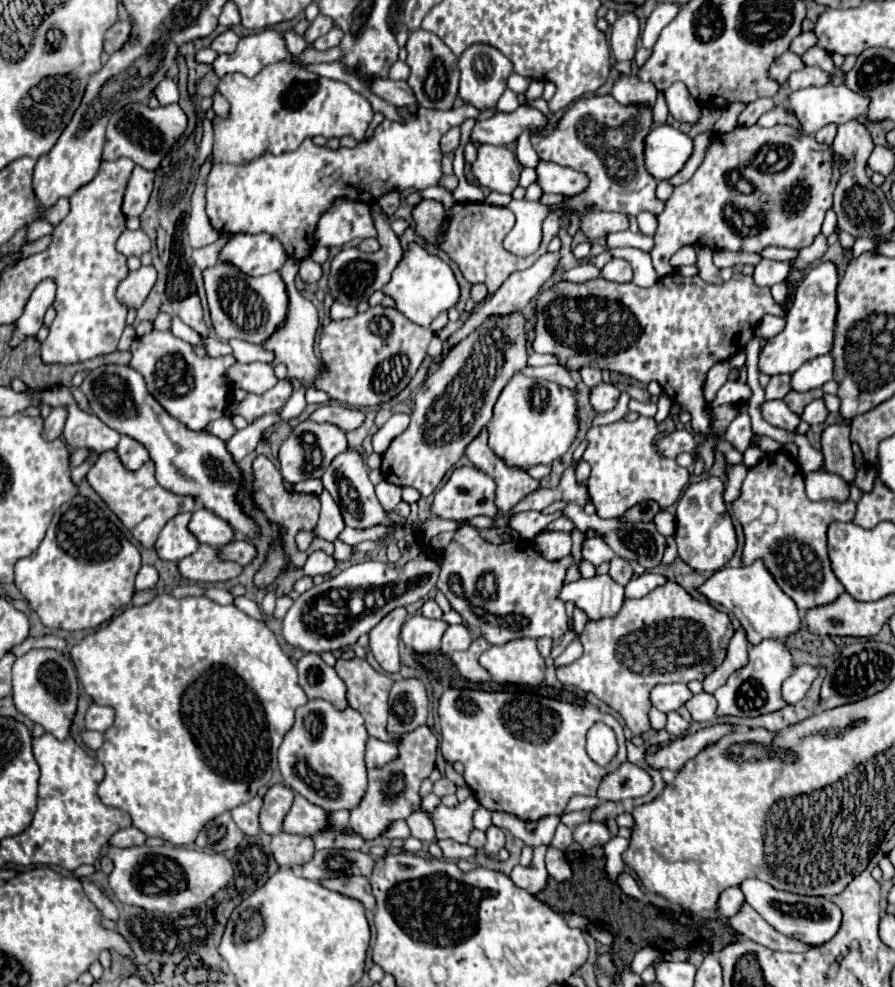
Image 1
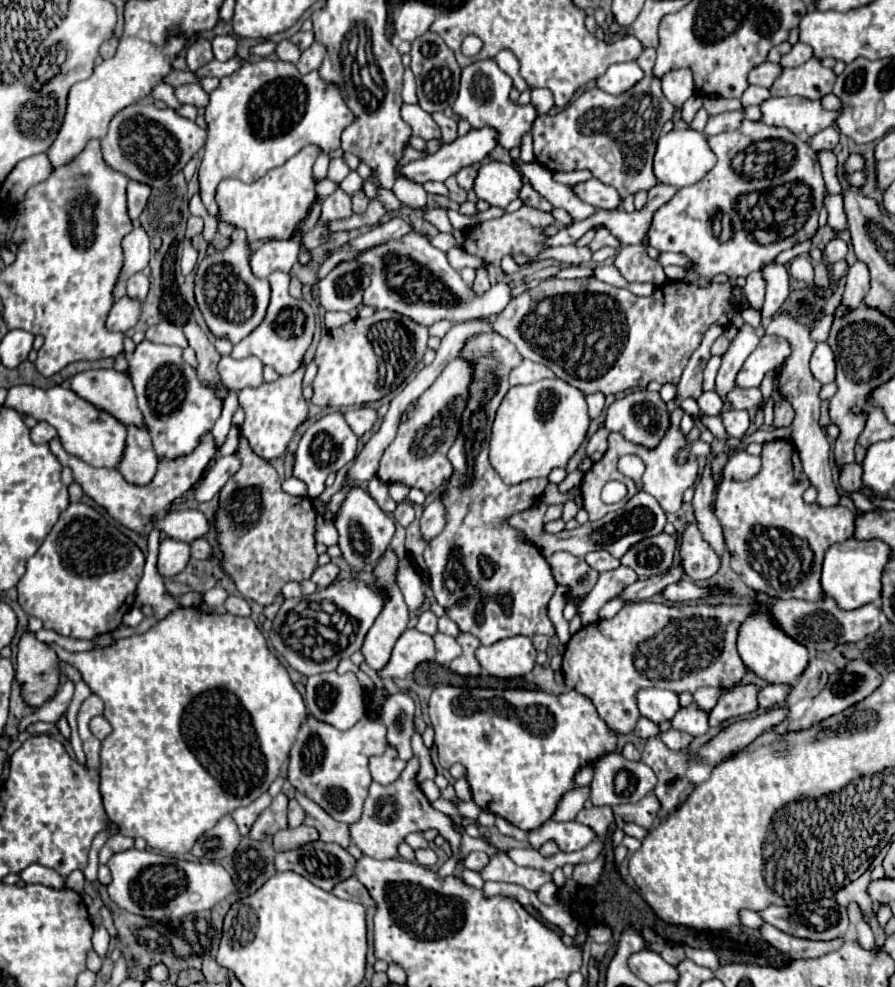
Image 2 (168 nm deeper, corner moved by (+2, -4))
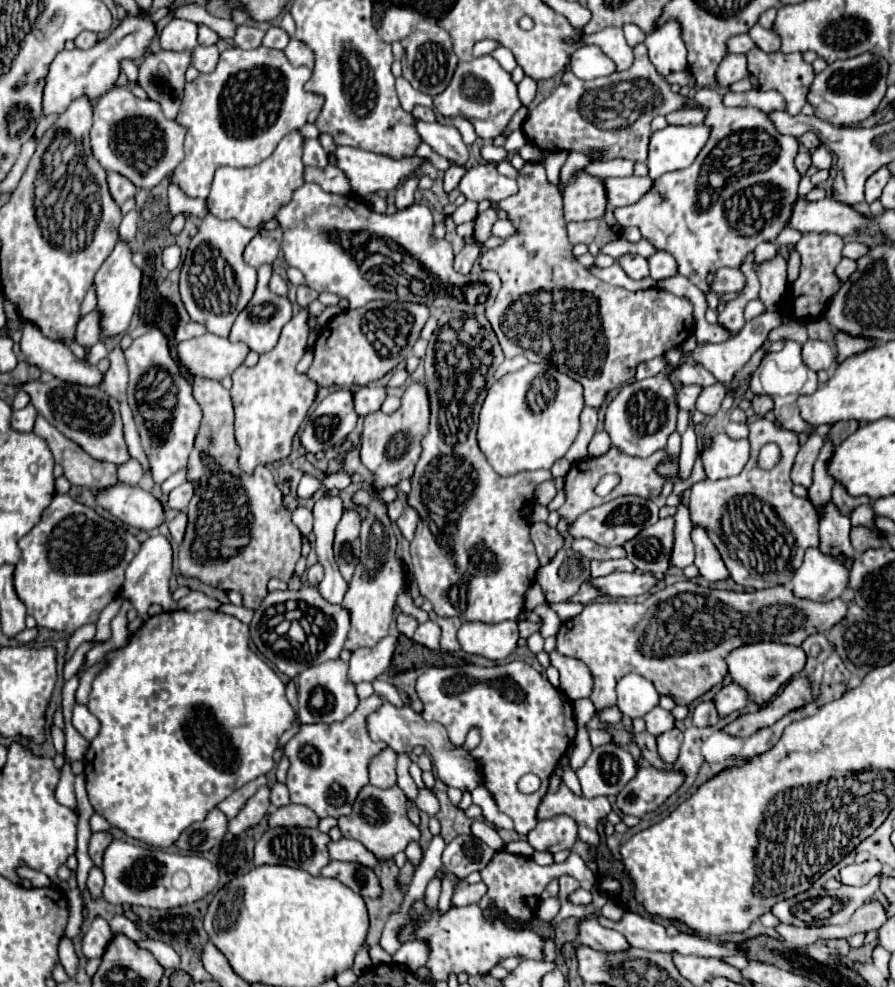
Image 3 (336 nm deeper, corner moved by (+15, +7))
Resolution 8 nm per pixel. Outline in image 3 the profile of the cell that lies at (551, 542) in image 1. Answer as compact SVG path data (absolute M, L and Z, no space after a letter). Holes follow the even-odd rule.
M560 549L546 565L538 569L536 583L542 587L548 603L568 601L590 577L590 561L574 549Z

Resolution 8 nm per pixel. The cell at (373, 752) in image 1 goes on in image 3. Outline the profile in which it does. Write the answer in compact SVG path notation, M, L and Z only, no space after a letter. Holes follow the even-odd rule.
M384 747L378 755L372 757L368 765L370 783L380 789L388 789L396 785L396 751L392 747Z

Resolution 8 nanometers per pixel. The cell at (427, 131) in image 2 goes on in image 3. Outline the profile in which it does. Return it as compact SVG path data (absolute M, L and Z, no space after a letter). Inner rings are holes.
M414 119L414 127L424 143L428 143L438 155L446 157L452 163L464 165L468 159L468 147L464 145L458 129L452 125L442 125L438 121L426 123L420 119Z

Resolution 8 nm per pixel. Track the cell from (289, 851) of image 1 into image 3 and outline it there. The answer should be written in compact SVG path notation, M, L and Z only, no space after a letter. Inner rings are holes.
M286 805L268 815L270 827L318 827L318 815L304 805Z

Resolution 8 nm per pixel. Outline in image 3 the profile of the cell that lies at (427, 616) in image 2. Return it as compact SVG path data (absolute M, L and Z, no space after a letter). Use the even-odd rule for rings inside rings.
M400 613L396 621L398 621L398 631L400 631L400 633L404 633L406 637L412 637L412 635L414 635L414 631L416 631L416 627L418 627L418 621L416 621L412 615Z

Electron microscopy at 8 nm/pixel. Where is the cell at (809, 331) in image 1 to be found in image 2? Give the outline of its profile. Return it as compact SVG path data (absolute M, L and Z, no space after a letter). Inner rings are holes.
M765 334L755 348L755 352L743 362L743 368L737 374L739 388L757 388L769 370L775 370L791 354L791 346L781 336Z

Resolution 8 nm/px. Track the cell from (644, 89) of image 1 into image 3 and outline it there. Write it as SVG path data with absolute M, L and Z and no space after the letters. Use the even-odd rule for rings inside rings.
M584 45L584 47L576 49L576 53L572 53L570 67L572 67L572 73L584 81L596 79L596 77L606 77L616 71L616 63L610 57L606 57L604 53L600 53L600 49L596 49L596 45Z

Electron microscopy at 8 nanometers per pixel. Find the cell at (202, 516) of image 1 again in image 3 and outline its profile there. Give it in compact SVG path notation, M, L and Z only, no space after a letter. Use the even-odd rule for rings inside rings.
M116 485L96 493L98 503L108 509L116 519L130 527L152 531L166 519L162 503L148 491L132 485Z

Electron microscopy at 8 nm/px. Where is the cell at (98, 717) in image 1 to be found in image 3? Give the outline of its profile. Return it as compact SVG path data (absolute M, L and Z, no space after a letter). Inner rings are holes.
M76 705L74 707L74 715L72 715L72 725L80 731L80 735L88 741L92 741L100 729L100 721L88 711L88 707L84 705Z

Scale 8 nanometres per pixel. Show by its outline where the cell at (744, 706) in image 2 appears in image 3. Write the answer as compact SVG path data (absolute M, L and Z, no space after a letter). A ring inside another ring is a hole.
M704 703L704 705L698 705L698 707L694 709L692 717L694 717L694 725L696 725L696 727L716 725L716 721L718 721L716 703Z

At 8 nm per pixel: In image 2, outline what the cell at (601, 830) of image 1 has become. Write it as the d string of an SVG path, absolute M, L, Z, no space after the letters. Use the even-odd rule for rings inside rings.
M547 820L541 828L529 832L529 844L535 850L539 850L549 840L553 840L563 852L575 852L585 848L589 842L593 842L595 832L585 824L577 824L575 820L573 822Z

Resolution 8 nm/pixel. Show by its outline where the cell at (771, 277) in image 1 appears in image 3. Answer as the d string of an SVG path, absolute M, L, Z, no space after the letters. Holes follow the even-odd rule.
M720 269L712 281L712 291L724 295L730 291L742 291L744 285L746 285L746 277L740 269Z

